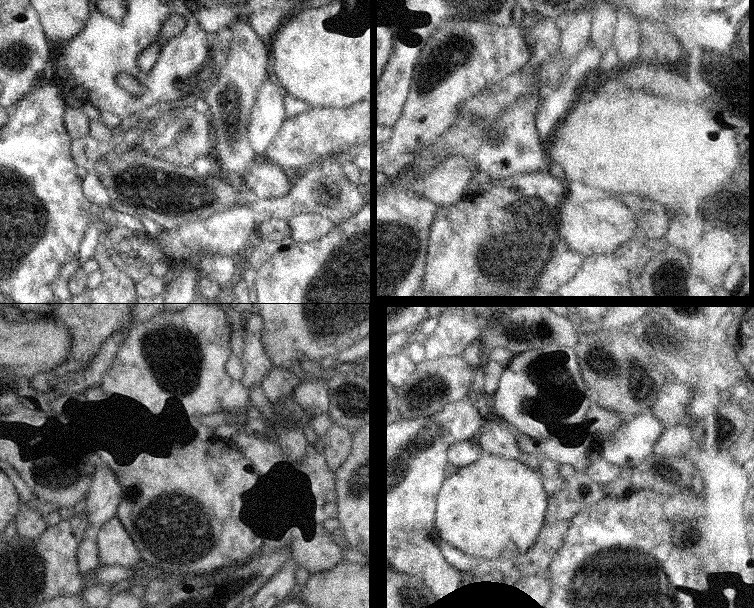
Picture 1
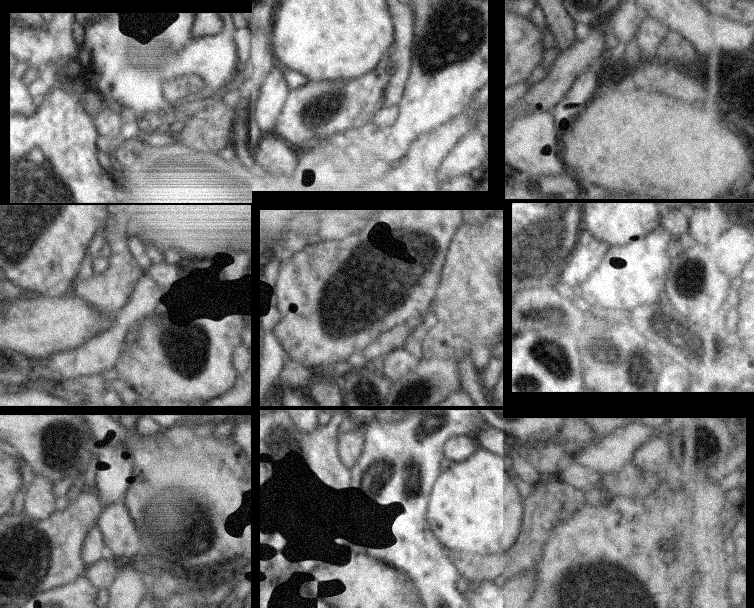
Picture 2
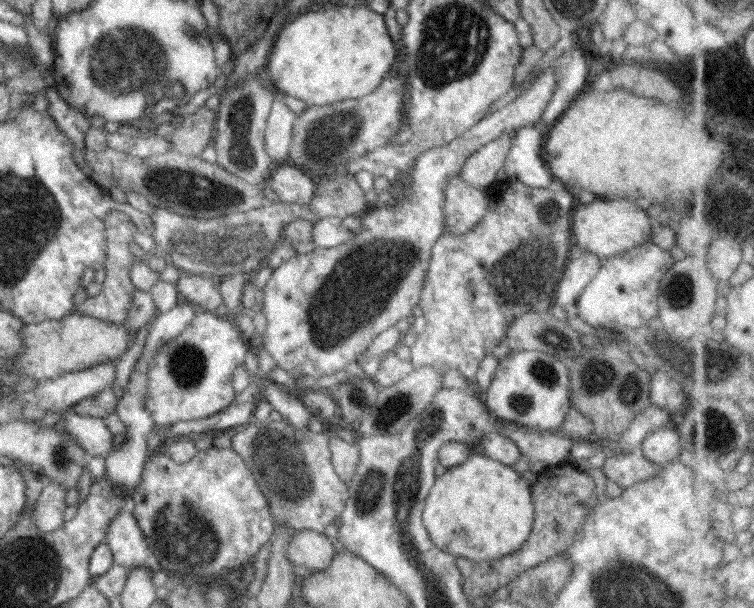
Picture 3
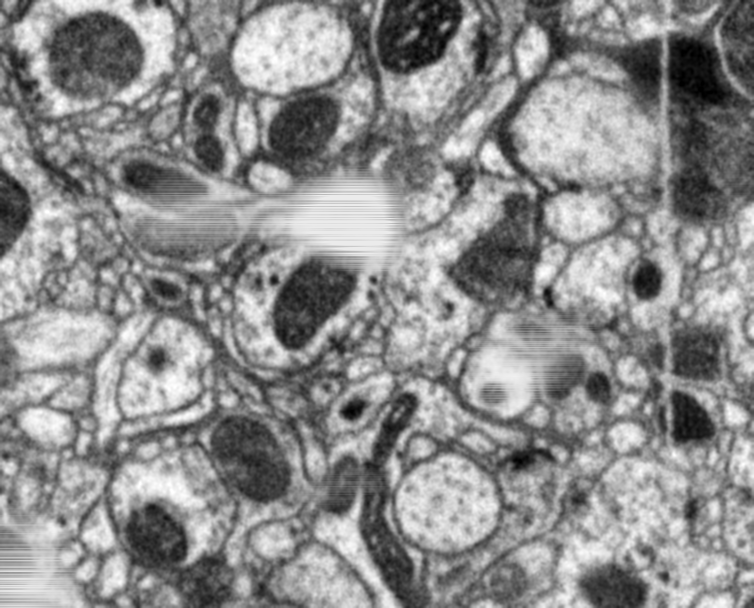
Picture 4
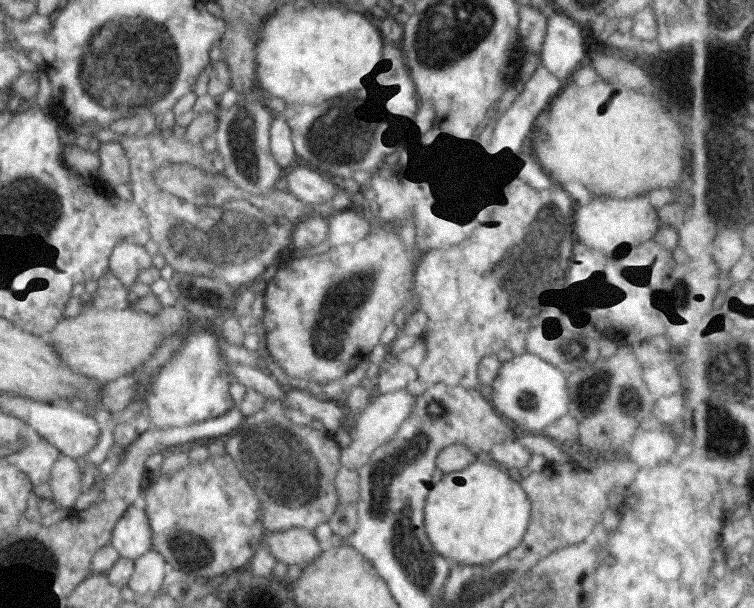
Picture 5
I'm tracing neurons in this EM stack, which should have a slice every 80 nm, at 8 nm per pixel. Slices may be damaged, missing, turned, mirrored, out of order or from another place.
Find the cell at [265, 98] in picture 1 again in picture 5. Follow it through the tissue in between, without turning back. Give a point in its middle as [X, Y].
[280, 137]

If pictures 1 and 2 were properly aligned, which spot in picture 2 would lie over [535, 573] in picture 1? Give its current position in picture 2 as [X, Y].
[509, 577]

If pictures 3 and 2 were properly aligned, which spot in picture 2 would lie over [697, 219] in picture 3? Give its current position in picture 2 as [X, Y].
[712, 207]

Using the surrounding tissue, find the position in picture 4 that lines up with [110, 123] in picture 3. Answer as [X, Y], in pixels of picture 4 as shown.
[76, 117]

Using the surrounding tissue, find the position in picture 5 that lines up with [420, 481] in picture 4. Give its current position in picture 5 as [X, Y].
[451, 490]

